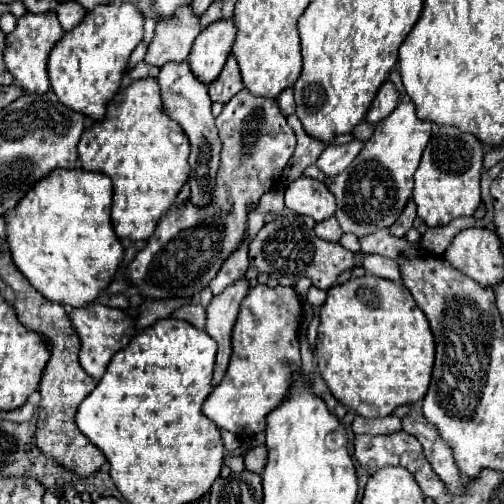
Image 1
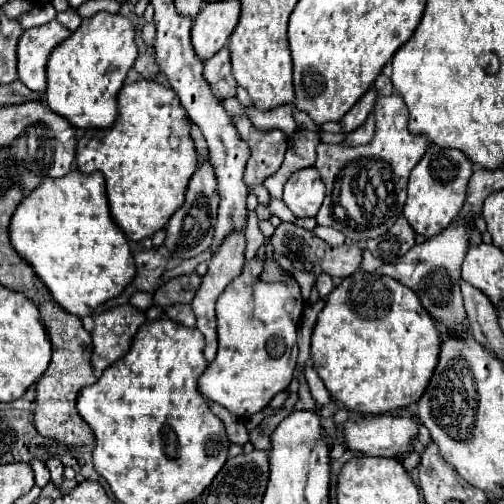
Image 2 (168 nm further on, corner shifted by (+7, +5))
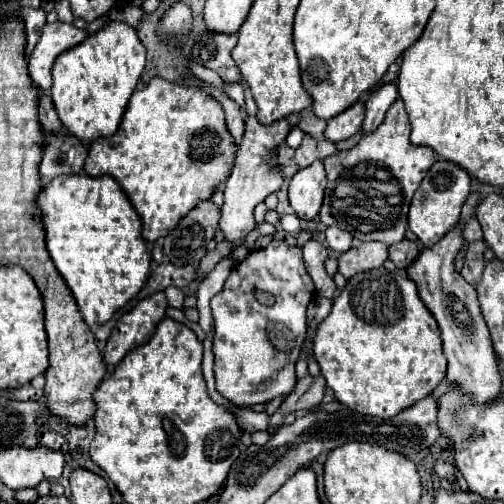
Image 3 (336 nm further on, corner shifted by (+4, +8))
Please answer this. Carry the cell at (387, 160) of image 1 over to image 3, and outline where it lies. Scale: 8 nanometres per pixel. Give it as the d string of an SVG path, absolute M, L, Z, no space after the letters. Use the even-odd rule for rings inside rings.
M398 98L376 132L362 136L354 148L324 158L328 188L318 220L324 226L338 226L350 232L360 242L402 240L408 226L408 208L414 190L434 162L434 150L430 146L414 146L408 136L408 114L402 98ZM376 200L380 200L382 206L376 206Z

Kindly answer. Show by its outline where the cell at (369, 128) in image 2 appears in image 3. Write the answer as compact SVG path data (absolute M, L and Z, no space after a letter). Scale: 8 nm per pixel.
M384 84L370 96L370 100L366 102L366 118L362 124L364 134L372 134L372 130L376 130L382 124L386 110L396 98L398 98L396 84Z

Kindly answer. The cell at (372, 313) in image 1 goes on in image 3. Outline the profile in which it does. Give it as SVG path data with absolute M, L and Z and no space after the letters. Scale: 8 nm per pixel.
M384 268L360 272L348 280L340 296L334 298L330 314L318 326L314 338L314 356L328 388L334 390L334 396L340 404L354 412L378 418L392 418L424 396L430 396L446 376L440 330L434 316L420 300L416 284L408 276L388 272Z

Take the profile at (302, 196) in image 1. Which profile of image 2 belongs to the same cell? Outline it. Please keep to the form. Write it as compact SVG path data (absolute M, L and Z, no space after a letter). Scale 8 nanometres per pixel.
M315 167L295 171L285 183L283 201L289 209L319 209L325 197L325 185Z

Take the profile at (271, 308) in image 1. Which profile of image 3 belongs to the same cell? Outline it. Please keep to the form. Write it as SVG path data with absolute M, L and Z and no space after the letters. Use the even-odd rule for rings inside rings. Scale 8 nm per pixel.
M272 240L262 250L252 250L242 262L238 262L222 292L218 292L212 298L212 314L214 314L214 374L216 374L216 390L230 402L238 406L254 406L254 404L266 404L268 400L276 396L286 396L296 386L296 374L294 366L300 356L304 334L306 334L306 308L310 300L314 298L314 284L308 276L302 260L302 248L296 244L288 244L284 240ZM252 288L260 288L262 292L268 292L274 296L274 306L260 304Z

